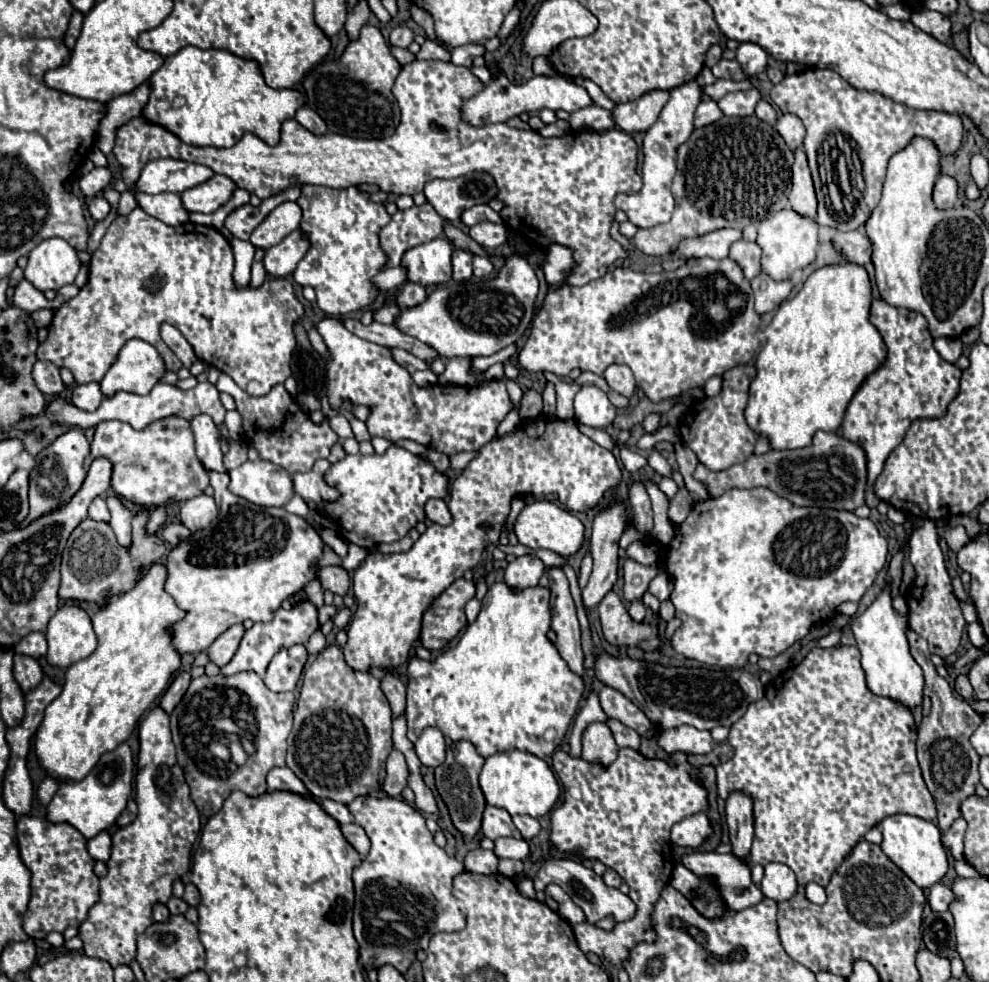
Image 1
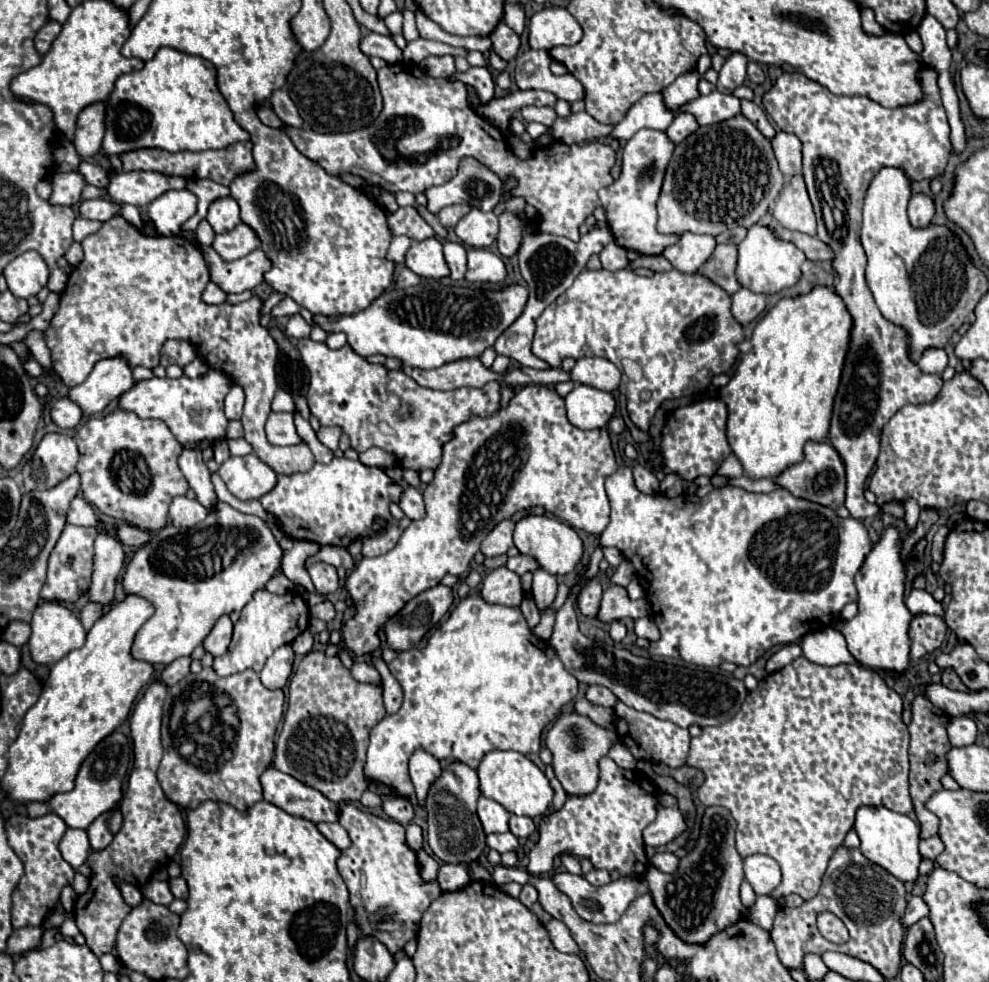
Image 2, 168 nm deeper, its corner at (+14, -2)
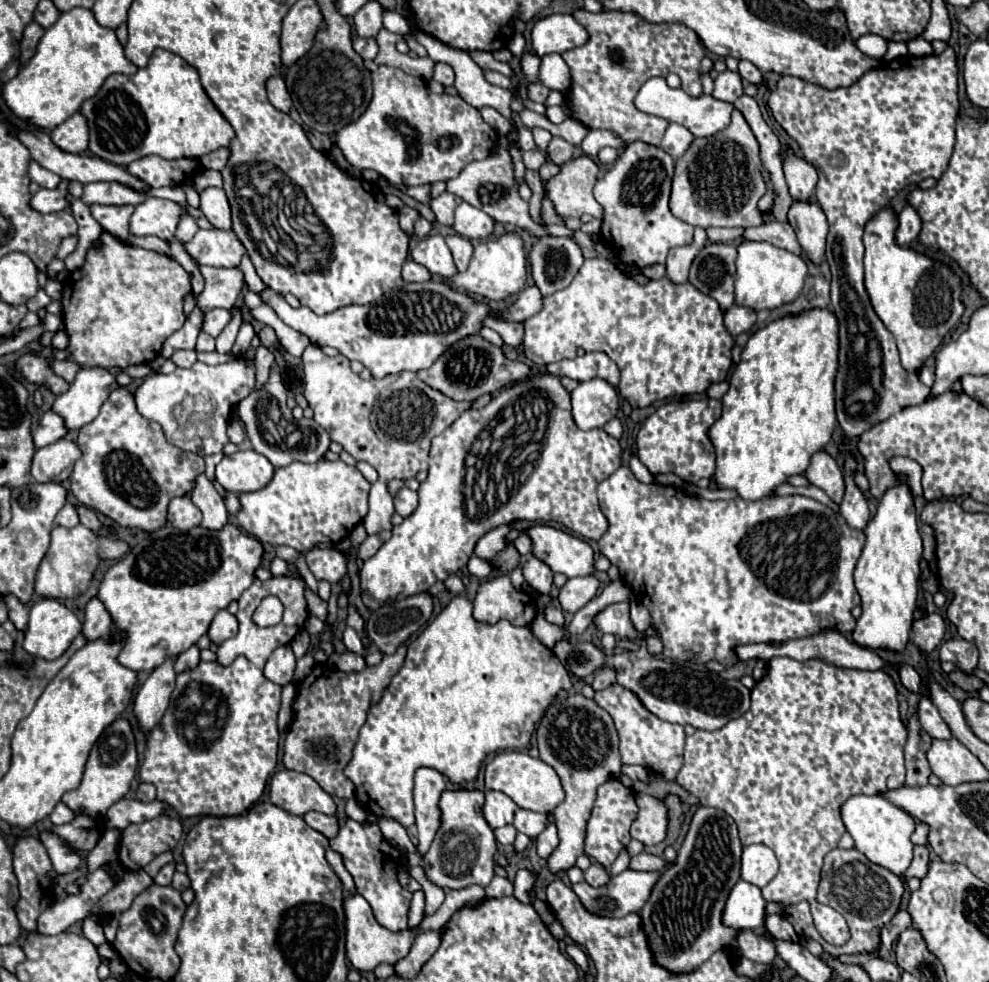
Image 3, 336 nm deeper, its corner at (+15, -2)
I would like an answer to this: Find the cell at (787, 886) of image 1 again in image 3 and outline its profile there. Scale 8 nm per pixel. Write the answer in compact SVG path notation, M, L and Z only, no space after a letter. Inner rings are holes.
M762 843L746 845L742 849L742 879L764 887L778 873L778 859L774 851Z

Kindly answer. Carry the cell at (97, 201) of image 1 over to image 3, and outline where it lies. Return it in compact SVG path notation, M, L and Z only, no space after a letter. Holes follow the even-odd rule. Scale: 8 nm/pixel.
M92 205L90 207L94 219L98 223L102 223L102 227L112 233L114 237L118 237L120 241L128 239L128 221L134 213L132 205Z

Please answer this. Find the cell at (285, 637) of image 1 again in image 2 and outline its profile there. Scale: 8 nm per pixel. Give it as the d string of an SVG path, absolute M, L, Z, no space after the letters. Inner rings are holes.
M265 589L257 591L255 597L241 611L239 621L235 623L233 641L231 641L227 653L213 661L213 669L217 671L217 675L227 677L227 675L233 675L233 673L245 671L245 669L253 669L259 673L263 669L265 661L269 659L269 655L273 655L273 651L277 647L291 643L301 633L301 629L299 629L301 611L309 611L307 603L303 601L301 595L291 595L291 593L271 595Z

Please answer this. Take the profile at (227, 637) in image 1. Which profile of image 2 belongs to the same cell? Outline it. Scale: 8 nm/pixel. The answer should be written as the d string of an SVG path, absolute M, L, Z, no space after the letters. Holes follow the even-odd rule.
M223 615L215 627L211 629L211 633L205 637L203 641L203 647L207 653L211 653L213 657L221 657L227 647L229 647L229 641L231 641L231 631L233 631L233 623L227 615Z

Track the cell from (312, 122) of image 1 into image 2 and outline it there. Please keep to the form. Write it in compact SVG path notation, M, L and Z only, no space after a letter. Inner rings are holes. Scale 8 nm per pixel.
M279 89L271 95L271 103L273 103L273 109L275 113L279 115L279 119L291 127L303 127L303 119L299 117L299 111L297 107L293 105L293 101L289 99L287 91Z

